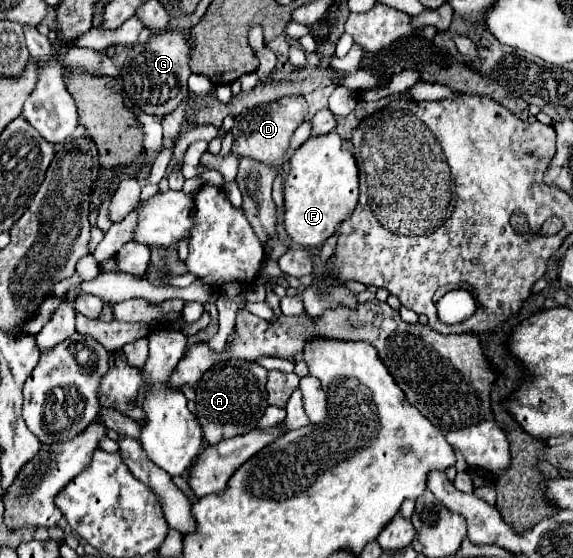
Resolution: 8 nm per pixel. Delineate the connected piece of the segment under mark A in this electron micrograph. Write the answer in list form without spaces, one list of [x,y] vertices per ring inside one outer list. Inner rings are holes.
[[[222,360],[222,364],[216,364],[204,372],[196,384],[196,408],[198,422],[208,444],[216,444],[224,438],[234,438],[256,428],[260,416],[268,408],[266,376],[266,368],[246,360]]]

